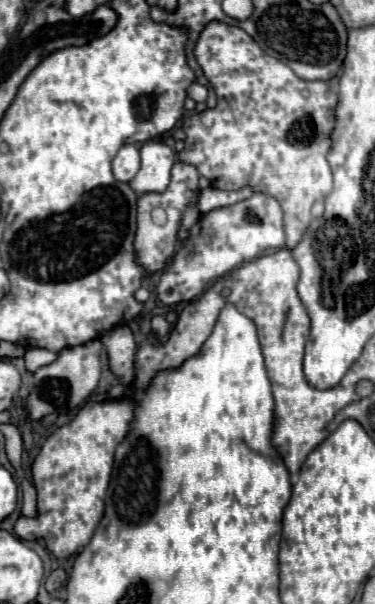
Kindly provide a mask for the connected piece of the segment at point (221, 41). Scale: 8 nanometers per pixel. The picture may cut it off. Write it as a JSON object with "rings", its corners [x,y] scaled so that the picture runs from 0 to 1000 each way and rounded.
{"rings":[[[592,35],[549,41],[523,71],[517,91],[549,131],[576,147],[581,174],[491,197],[485,214],[496,220],[496,233],[480,267],[512,270],[576,313],[635,316],[645,310],[672,310],[683,320],[709,320],[741,329],[757,346],[763,409],[784,412],[832,366],[832,339],[843,333],[864,333],[885,313],[885,283],[869,257],[885,240],[880,224],[891,217],[901,157],[880,151],[869,134],[811,134],[789,127],[768,108],[720,94],[651,48]]]}

